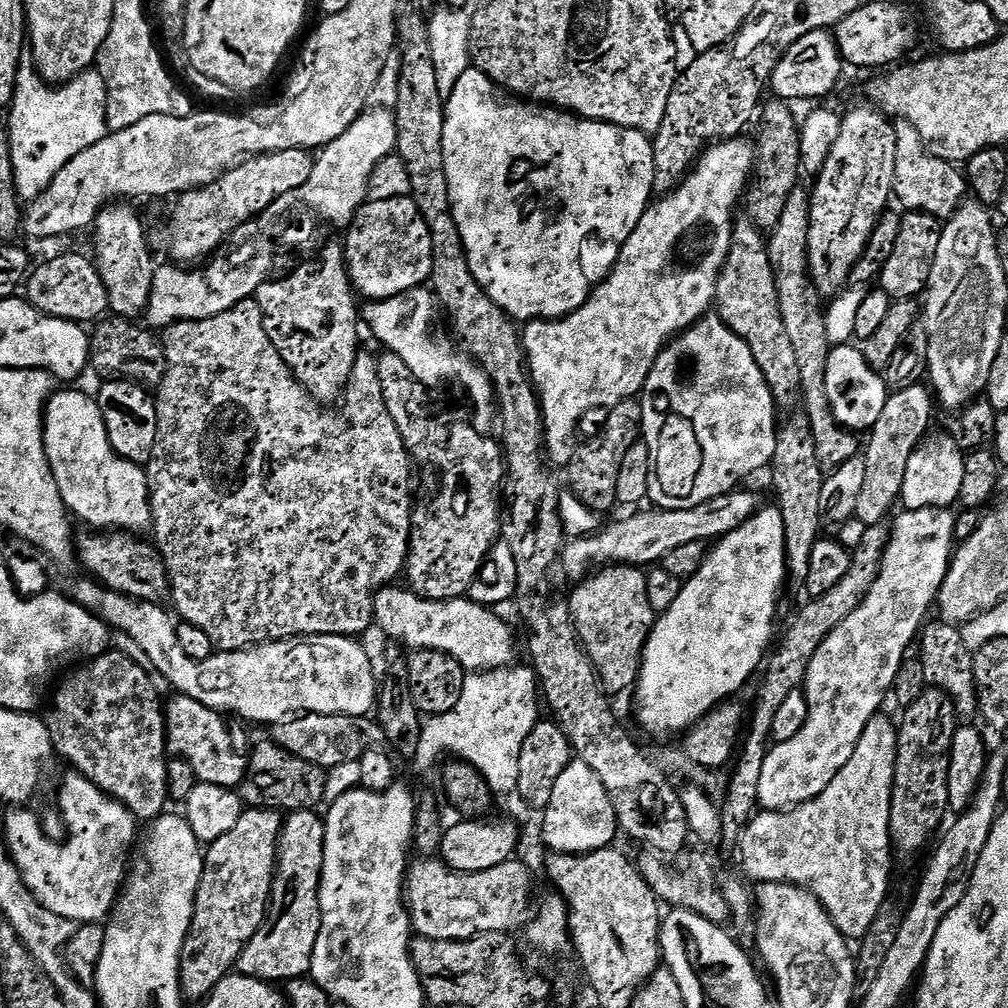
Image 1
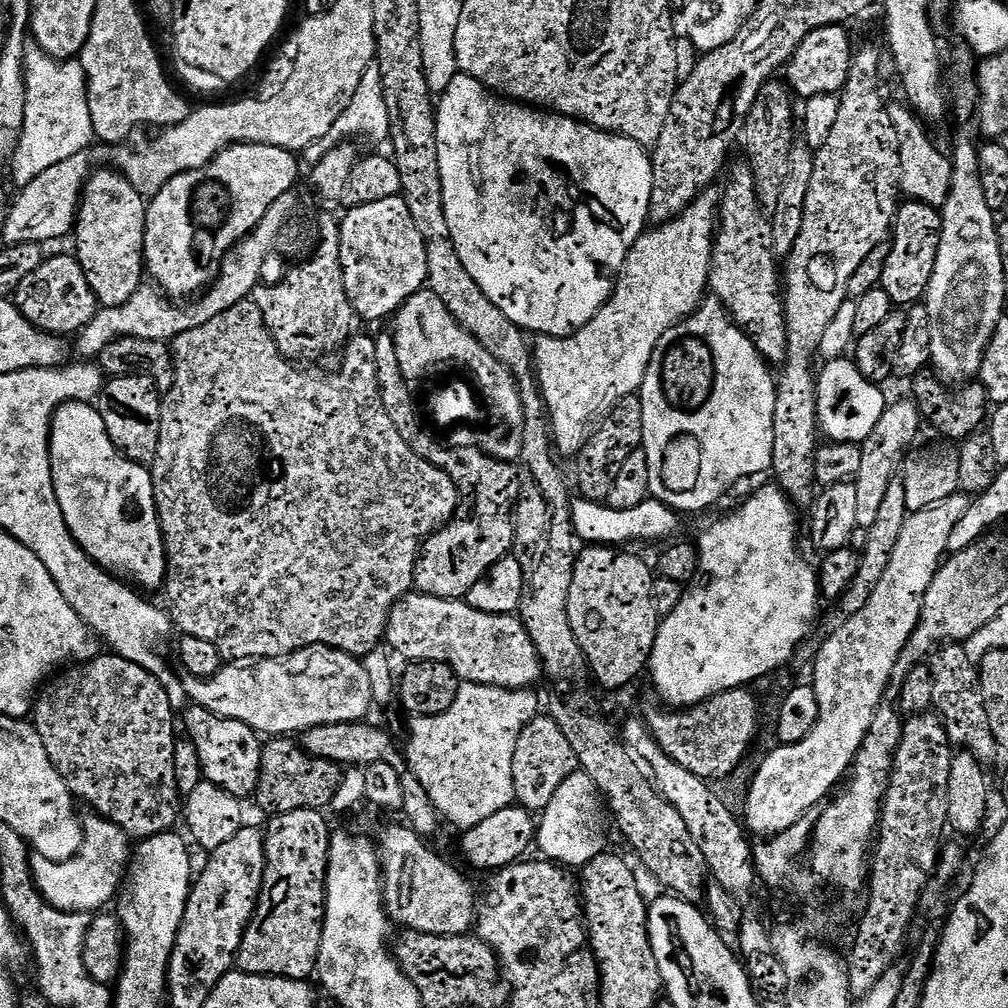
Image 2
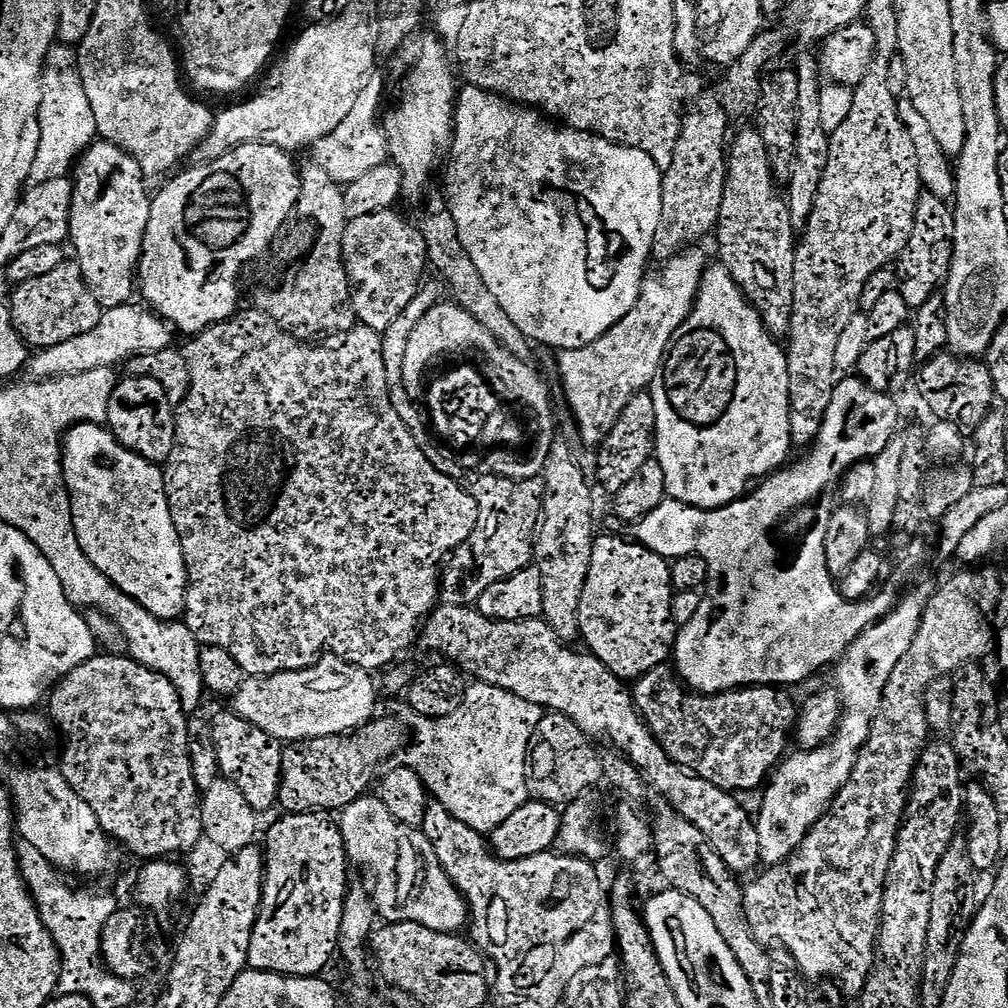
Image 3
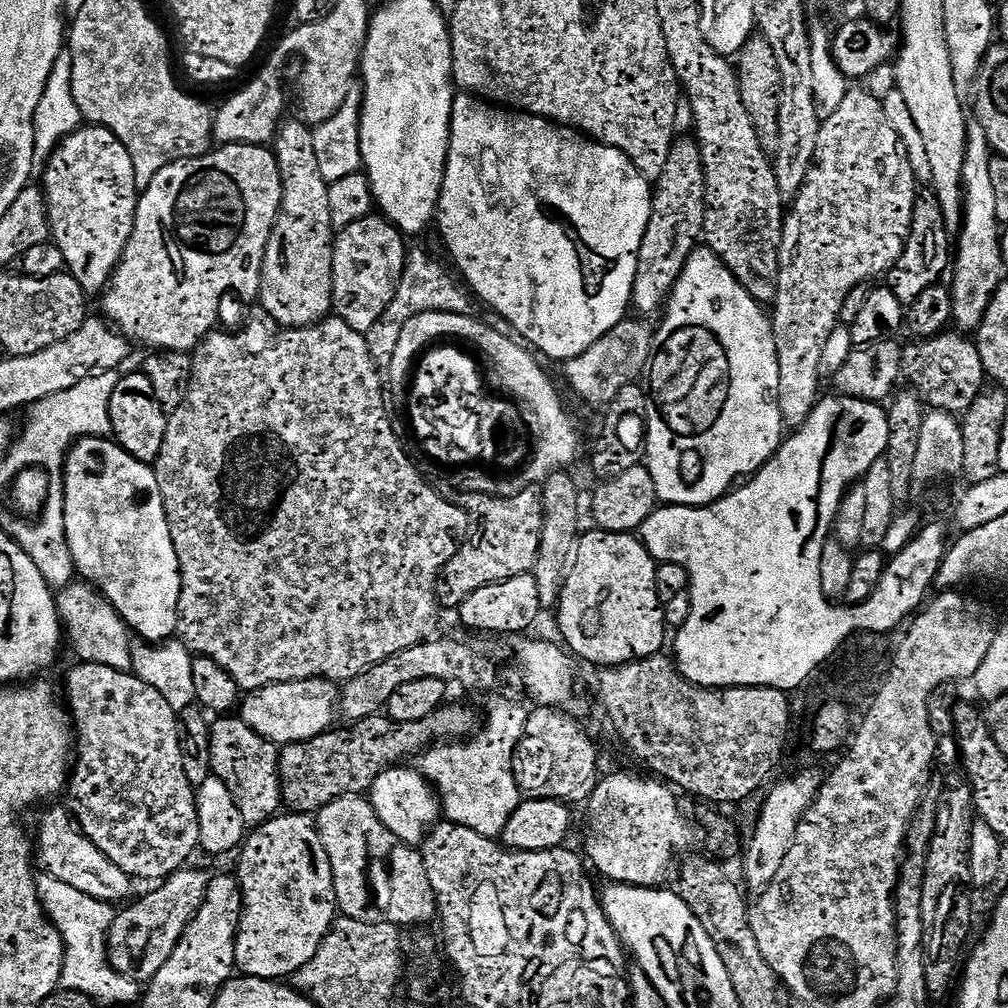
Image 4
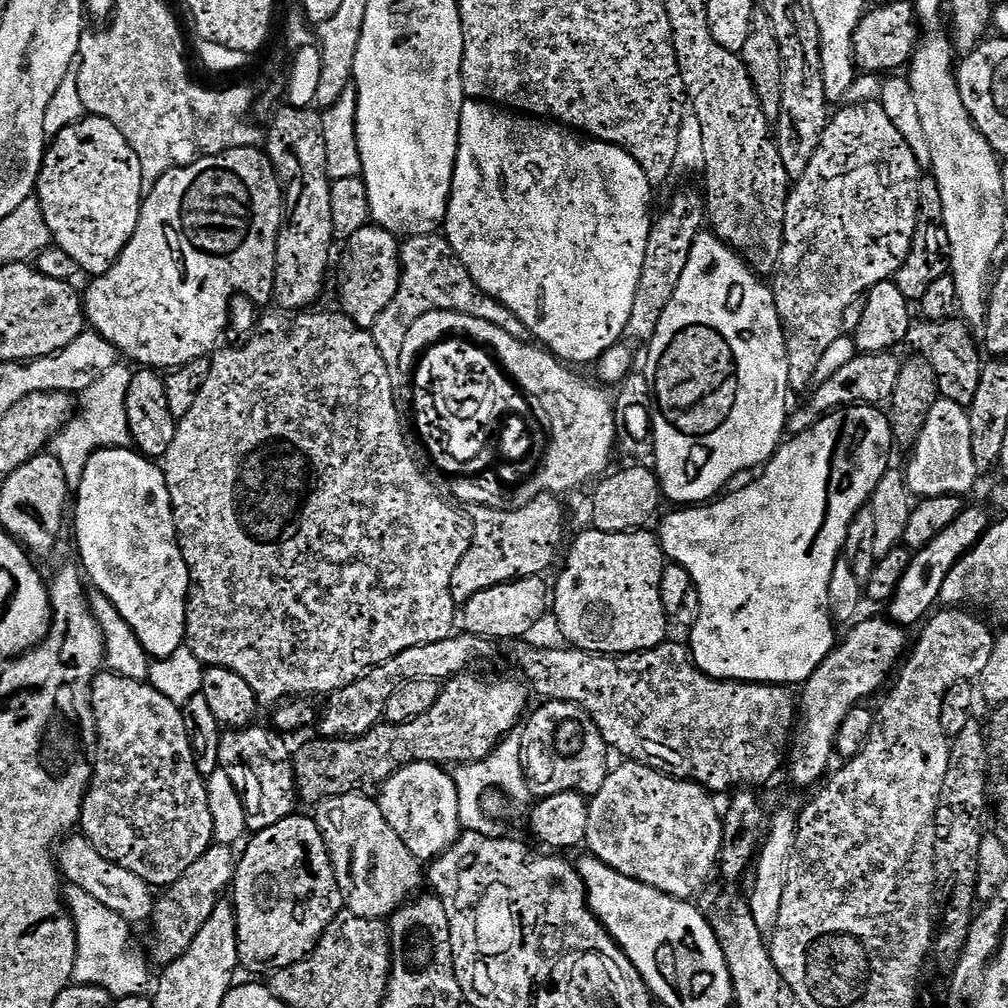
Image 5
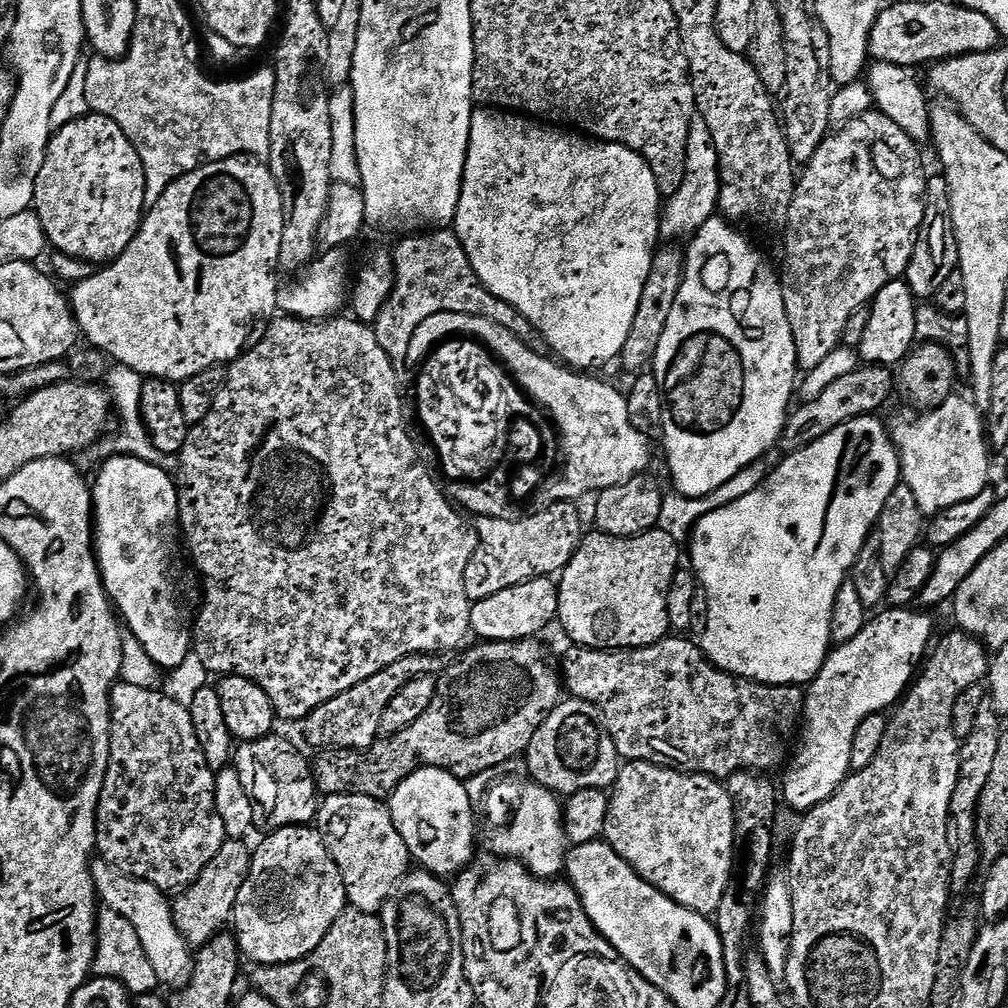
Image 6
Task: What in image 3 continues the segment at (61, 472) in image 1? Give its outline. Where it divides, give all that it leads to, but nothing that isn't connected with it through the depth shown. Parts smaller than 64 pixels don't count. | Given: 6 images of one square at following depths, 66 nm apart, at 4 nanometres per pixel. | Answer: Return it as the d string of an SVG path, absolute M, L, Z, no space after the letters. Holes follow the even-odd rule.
M87 422L74 424L64 433L62 437L62 463L64 466L62 484L66 492L68 488L68 496L72 499L72 520L70 519L70 527L76 533L78 546L82 546L86 558L90 558L90 562L94 562L94 566L102 574L106 574L106 578L110 578L110 582L114 587L126 593L136 604L139 604L140 607L147 610L151 616L156 616L157 619L165 622L171 622L175 616L177 619L181 615L182 605L184 603L186 573L184 570L184 556L181 553L180 539L176 534L176 527L172 522L172 515L168 506L168 496L164 493L164 477L161 469L154 466L153 461L143 460L141 456L134 454L130 449L122 447L115 436L108 431L107 427Z

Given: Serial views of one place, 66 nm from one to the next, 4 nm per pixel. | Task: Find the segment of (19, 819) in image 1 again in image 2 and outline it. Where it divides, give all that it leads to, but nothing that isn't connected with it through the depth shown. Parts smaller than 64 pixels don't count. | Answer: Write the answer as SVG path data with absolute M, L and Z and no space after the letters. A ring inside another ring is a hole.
M85 815L82 820L84 841L81 850L72 860L48 861L37 854L32 856L32 877L37 890L48 903L63 912L96 914L107 909L104 907L112 899L117 899L130 863L130 837L117 824L104 819L103 816L88 815L90 816Z

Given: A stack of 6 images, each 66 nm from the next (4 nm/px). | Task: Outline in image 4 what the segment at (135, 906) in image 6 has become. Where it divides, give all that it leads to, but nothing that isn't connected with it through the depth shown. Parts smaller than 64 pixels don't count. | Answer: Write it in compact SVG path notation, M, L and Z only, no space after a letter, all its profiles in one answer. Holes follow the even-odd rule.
M54 808L41 818L38 838L36 837L36 852L39 861L40 858L42 860L44 870L50 876L58 878L60 882L69 883L74 890L98 898L100 901L111 904L127 901L132 890L131 877L106 858L79 827L72 828L73 824L71 814L64 808Z

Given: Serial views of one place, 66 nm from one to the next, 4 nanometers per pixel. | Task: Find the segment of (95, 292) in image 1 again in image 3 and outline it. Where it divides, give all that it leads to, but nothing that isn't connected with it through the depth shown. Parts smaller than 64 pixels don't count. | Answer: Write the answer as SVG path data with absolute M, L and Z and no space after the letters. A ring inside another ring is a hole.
M65 262L40 278L30 278L30 282L15 285L16 292L10 299L12 322L20 332L24 343L36 350L53 348L78 334L86 334L94 323L94 301L86 282L82 278L80 265Z

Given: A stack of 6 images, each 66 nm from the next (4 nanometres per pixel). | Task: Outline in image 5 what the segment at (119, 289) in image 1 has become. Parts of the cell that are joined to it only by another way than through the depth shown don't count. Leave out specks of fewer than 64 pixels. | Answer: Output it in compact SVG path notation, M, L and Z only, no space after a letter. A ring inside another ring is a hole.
M91 114L62 129L60 135L47 145L34 193L54 244L77 263L81 273L89 272L92 278L106 275L130 242L138 226L140 205L145 195L146 181L142 178L142 162L138 162L138 154L134 154L130 142L126 142L122 130L118 130L114 122L106 122L106 118Z

